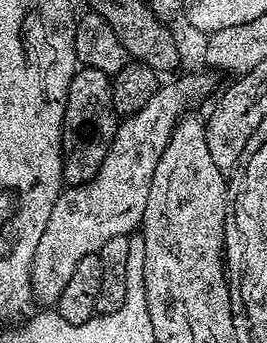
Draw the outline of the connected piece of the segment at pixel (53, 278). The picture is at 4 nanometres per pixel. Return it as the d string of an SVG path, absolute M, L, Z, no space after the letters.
M187 74L175 82L160 85L145 107L120 121L98 173L81 185L66 187L59 194L41 232L30 269L31 293L38 305L45 308L58 305L78 260L98 253L114 236L130 235L142 225L157 162L178 120L190 111L187 109L194 102L202 100L203 94L210 92L212 75L207 74Z

